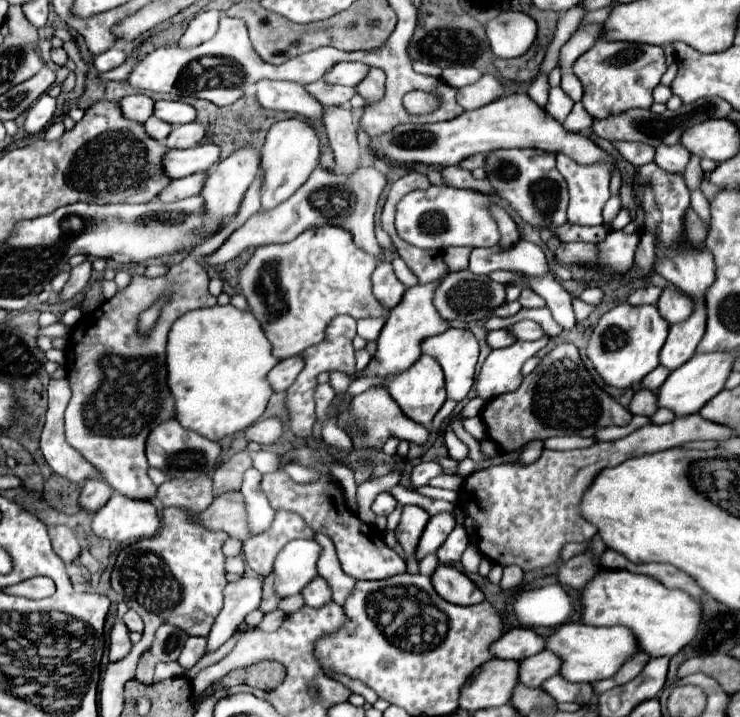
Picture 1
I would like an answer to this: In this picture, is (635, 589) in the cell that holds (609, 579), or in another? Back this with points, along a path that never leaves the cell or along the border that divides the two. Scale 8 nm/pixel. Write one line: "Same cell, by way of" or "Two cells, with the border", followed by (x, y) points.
Same cell, by way of (622, 585)

